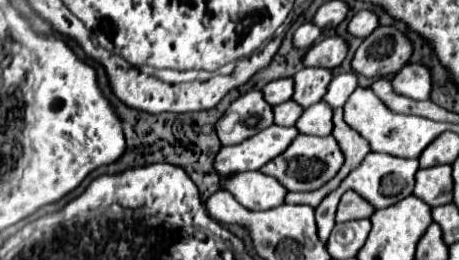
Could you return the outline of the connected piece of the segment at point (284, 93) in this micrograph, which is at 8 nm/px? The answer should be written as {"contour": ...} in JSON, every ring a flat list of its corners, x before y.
{"contour":[[277,79,277,81,271,81,267,83,263,89,261,89,265,101,269,105,279,105,283,101,289,101,291,95,293,95,293,81,291,79]]}

